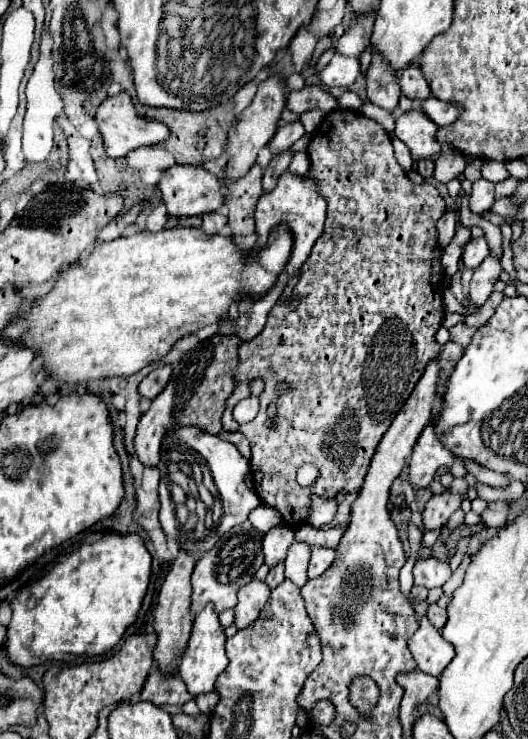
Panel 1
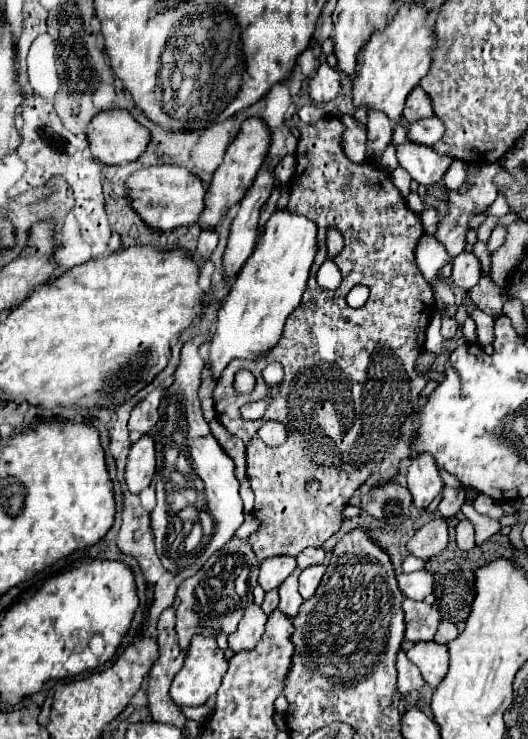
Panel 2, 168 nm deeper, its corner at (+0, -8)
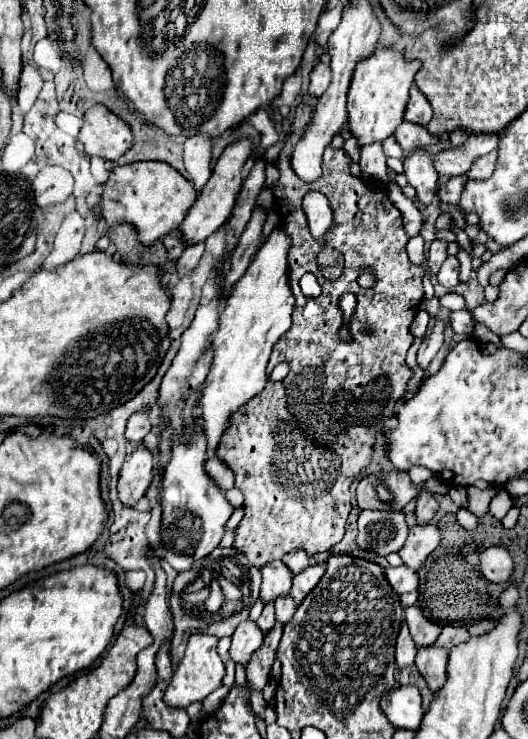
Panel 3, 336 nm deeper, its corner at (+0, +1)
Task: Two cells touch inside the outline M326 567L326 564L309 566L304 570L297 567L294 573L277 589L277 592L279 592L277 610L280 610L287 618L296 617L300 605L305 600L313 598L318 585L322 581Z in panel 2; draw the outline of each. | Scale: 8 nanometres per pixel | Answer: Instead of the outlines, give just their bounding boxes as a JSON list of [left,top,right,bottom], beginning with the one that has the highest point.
[[298,565,327,600],[277,567,305,619]]

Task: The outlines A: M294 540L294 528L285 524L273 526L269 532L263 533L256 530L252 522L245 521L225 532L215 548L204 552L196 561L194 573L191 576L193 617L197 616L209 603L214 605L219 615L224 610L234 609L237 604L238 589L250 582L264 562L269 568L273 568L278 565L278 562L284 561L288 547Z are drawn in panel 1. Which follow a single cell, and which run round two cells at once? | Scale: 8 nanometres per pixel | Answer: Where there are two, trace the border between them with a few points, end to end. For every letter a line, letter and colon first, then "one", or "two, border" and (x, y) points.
A: two, border (265, 533), (261, 540), (264, 561)

